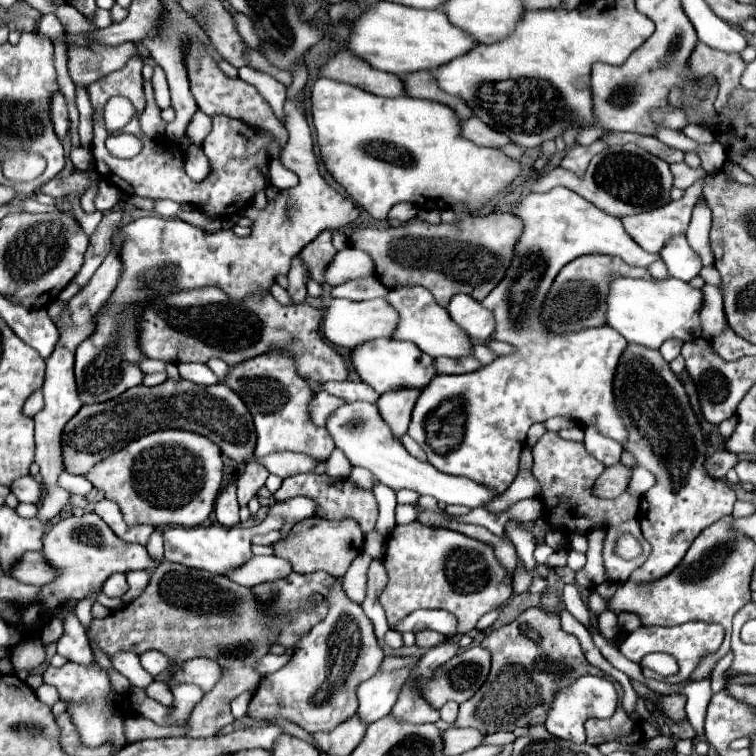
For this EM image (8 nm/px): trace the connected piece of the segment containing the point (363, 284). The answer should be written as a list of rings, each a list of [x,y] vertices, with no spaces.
[[[360,277],[354,281],[346,281],[342,285],[336,285],[332,289],[332,297],[346,297],[350,301],[362,301],[362,299],[376,299],[376,297],[386,297],[388,289],[374,277]]]

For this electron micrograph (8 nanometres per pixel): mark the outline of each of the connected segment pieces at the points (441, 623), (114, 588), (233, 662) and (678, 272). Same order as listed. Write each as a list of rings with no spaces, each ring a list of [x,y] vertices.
[[[416,611],[410,617],[406,617],[402,621],[402,625],[398,625],[398,631],[424,631],[424,629],[432,629],[438,631],[446,637],[452,637],[456,631],[456,617],[448,611]]]
[[[122,573],[110,575],[102,587],[102,593],[106,593],[108,597],[122,597],[126,591],[128,591],[128,583]]]
[[[164,561],[154,569],[154,573],[150,577],[150,585],[146,587],[146,591],[140,597],[136,597],[132,603],[128,603],[120,611],[116,611],[104,619],[92,621],[90,637],[96,639],[96,643],[102,647],[102,651],[108,657],[112,657],[118,651],[132,651],[132,653],[140,655],[144,651],[158,649],[170,661],[188,661],[192,657],[210,657],[214,661],[218,661],[224,667],[224,677],[218,681],[218,685],[206,697],[202,697],[202,701],[192,709],[190,717],[184,723],[184,727],[188,727],[188,737],[206,739],[206,737],[214,737],[222,727],[226,727],[234,721],[234,717],[230,713],[230,701],[234,697],[238,697],[240,693],[254,689],[260,681],[258,673],[254,673],[254,669],[252,669],[252,663],[268,653],[268,647],[272,641],[270,635],[274,629],[262,625],[262,621],[258,621],[258,613],[260,613],[258,603],[254,601],[254,595],[250,593],[248,587],[242,587],[222,575],[212,575],[202,569],[192,569],[192,567],[186,567],[180,563]]]
[[[684,235],[670,237],[670,241],[660,249],[660,259],[668,267],[670,277],[676,277],[682,281],[694,279],[702,269],[700,257],[690,249]]]

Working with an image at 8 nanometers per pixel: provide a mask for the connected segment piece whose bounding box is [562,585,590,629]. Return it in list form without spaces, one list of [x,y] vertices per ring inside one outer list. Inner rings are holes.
[[[564,585],[562,601],[564,601],[564,609],[568,609],[580,623],[584,623],[584,627],[590,629],[590,611],[586,609],[586,603],[582,601],[576,585]]]

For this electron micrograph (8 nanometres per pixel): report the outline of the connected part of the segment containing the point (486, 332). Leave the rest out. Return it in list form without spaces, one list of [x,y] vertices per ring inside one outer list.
[[[454,295],[446,307],[452,321],[468,333],[470,339],[488,341],[494,331],[494,317],[478,301],[466,295]]]

